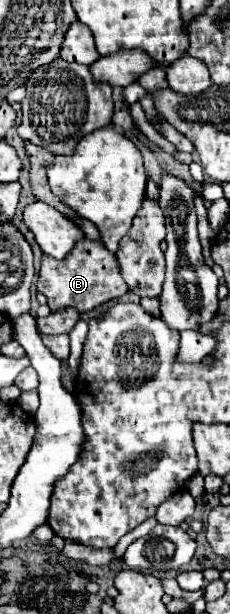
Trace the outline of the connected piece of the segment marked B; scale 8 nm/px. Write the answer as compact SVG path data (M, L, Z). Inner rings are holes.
M83 237L65 259L57 261L49 255L43 255L37 291L47 297L47 305L51 307L51 311L73 307L79 313L87 313L111 299L125 295L129 289L121 277L117 257L101 241L91 241Z

